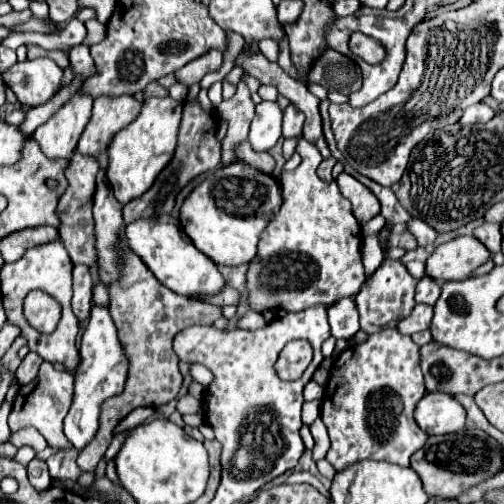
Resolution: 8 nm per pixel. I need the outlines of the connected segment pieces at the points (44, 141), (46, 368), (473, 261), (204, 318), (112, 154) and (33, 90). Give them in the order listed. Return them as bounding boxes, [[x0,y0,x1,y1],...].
[[32,95,92,159],[8,361,74,451],[426,235,492,283],[78,235,242,471],[108,97,182,205],[4,59,64,107]]

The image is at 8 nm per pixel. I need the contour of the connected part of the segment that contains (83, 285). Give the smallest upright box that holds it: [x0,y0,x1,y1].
[72,265,92,321]

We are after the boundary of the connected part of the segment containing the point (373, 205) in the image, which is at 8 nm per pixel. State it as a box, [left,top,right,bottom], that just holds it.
[336,173,380,225]

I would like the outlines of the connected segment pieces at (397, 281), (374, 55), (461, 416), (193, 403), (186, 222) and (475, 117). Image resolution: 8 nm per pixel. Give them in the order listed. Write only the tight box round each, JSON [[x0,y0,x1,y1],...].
[[354,261,416,333],[350,33,386,63],[414,393,466,435],[178,395,200,415],[180,161,284,267],[460,103,496,125]]

